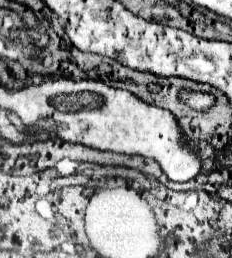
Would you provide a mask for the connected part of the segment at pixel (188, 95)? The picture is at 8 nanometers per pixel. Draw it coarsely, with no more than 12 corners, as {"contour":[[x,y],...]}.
{"contour":[[182,90],[182,100],[192,108],[206,110],[214,98],[212,94],[186,92]]}

